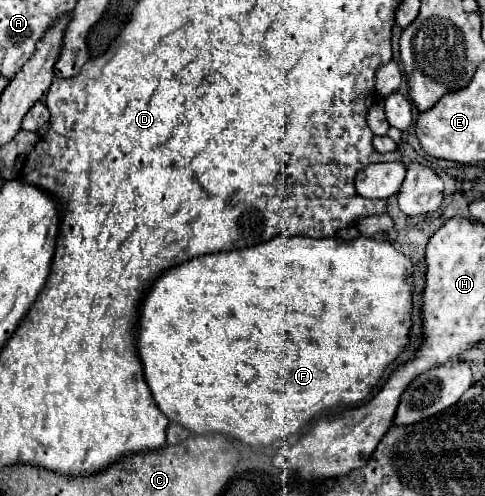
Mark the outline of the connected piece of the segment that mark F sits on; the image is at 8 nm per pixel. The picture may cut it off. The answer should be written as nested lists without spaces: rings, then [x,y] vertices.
[[[274,236],[264,244],[252,248],[214,252],[208,256],[196,256],[184,264],[166,268],[156,276],[152,286],[144,292],[142,308],[138,304],[136,318],[136,352],[142,360],[142,370],[146,384],[158,404],[158,408],[176,424],[188,428],[194,434],[212,434],[220,432],[230,438],[236,438],[248,446],[268,446],[286,436],[292,436],[302,430],[316,414],[338,404],[352,406],[368,398],[368,392],[382,378],[384,368],[398,356],[406,344],[408,330],[412,326],[410,308],[412,308],[412,262],[400,254],[388,240],[376,240],[358,236],[354,240],[344,240],[340,236],[314,240],[310,236]]]

